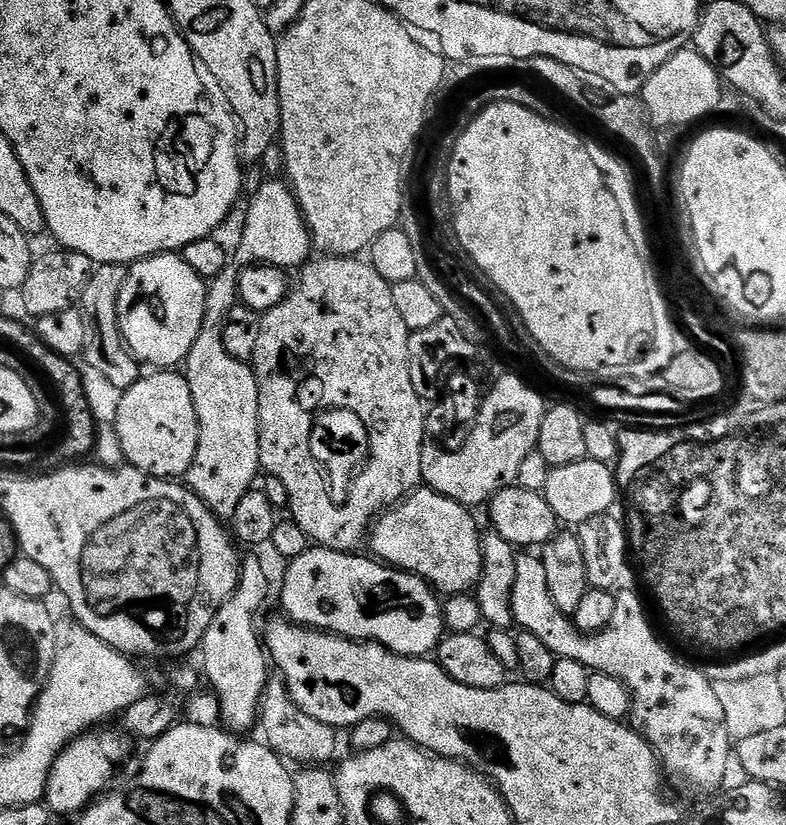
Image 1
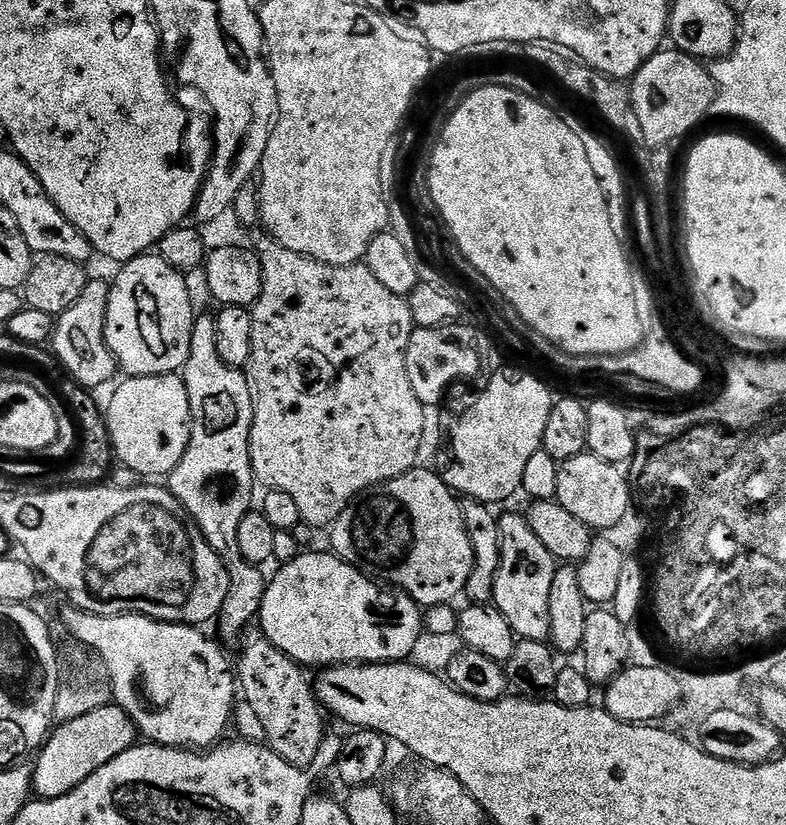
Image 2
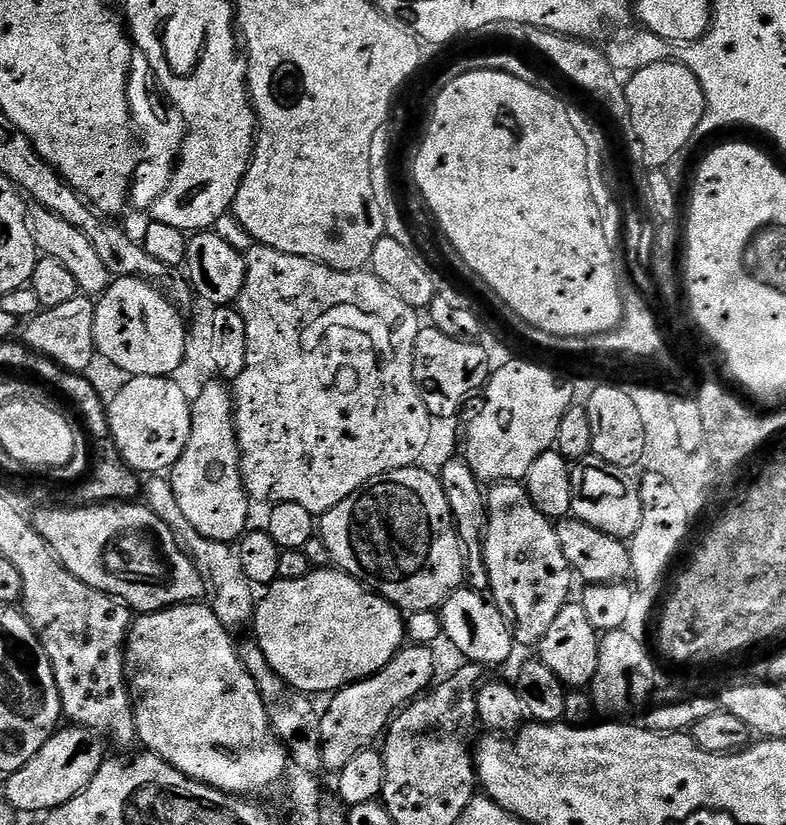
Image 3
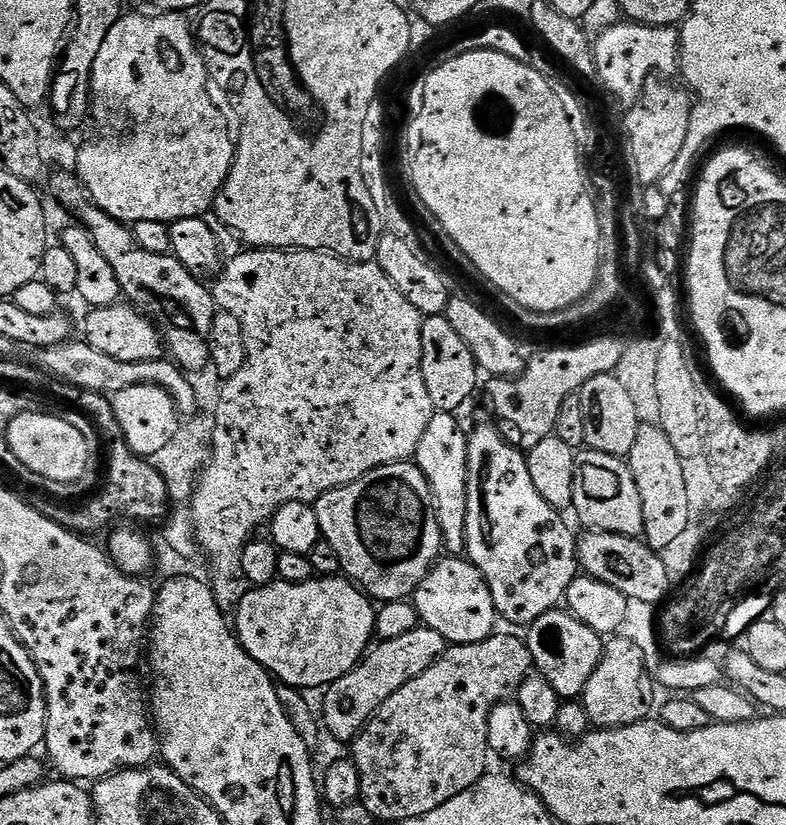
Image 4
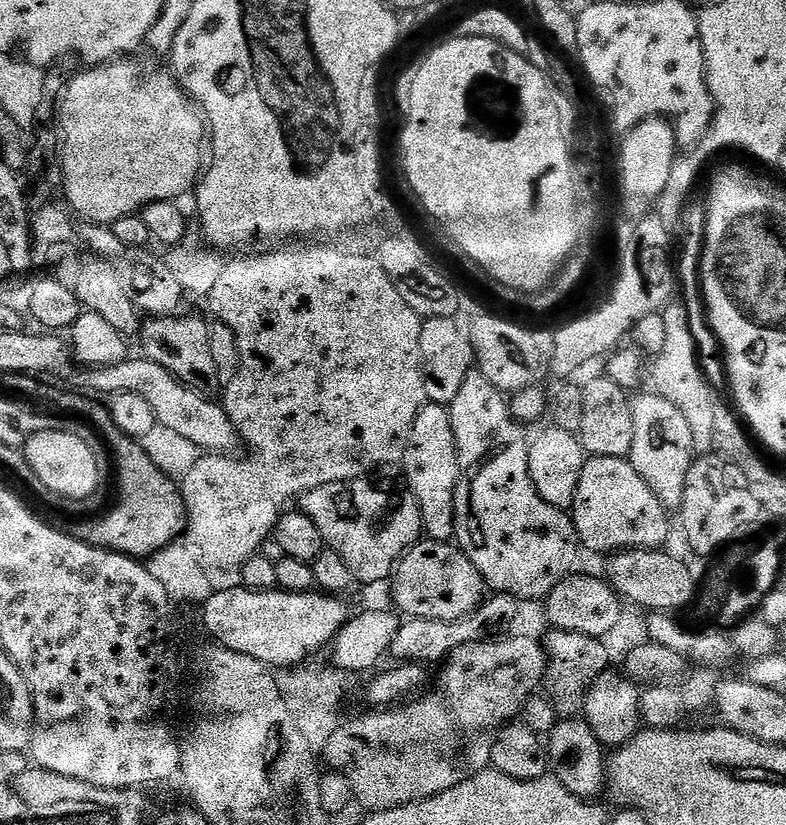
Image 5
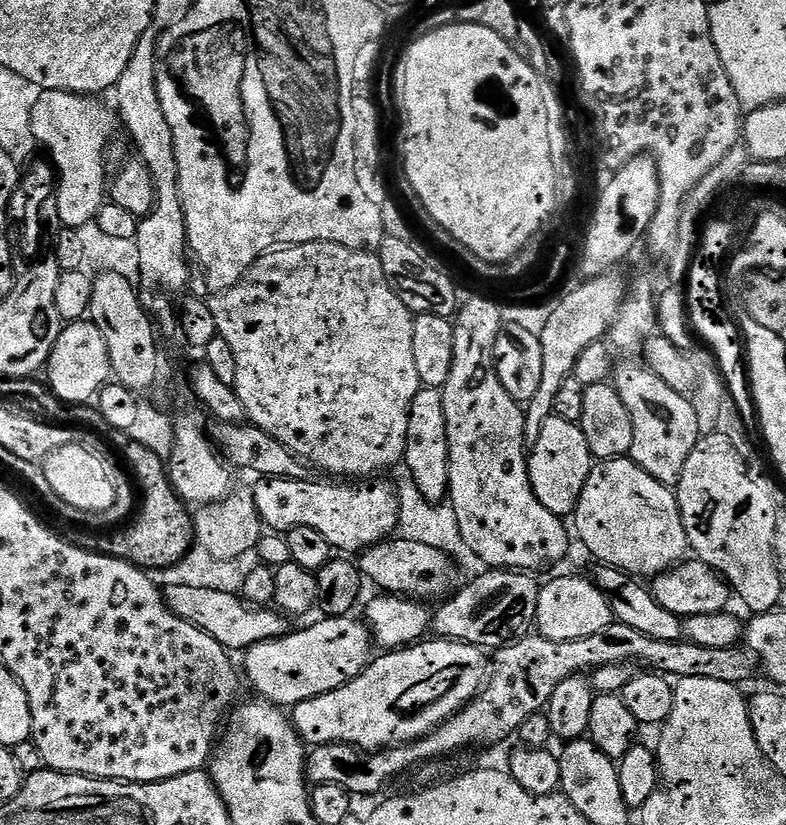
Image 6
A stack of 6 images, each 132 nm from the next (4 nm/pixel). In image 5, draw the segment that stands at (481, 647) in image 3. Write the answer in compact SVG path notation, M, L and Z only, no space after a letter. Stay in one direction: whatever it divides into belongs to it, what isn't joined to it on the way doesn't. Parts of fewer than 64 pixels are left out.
M427 538L421 539L396 563L390 577L391 584L392 596L397 604L395 607L408 618L460 620L476 611L486 596L486 585L478 566L470 562L459 546Z

